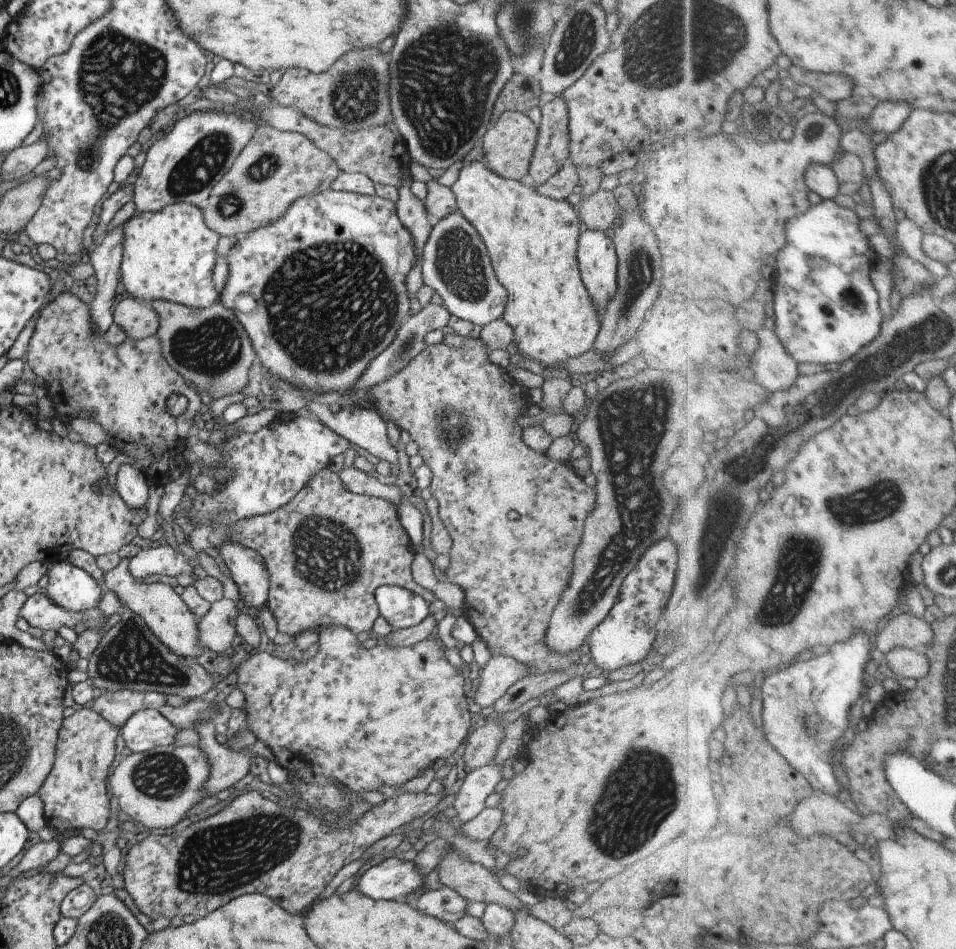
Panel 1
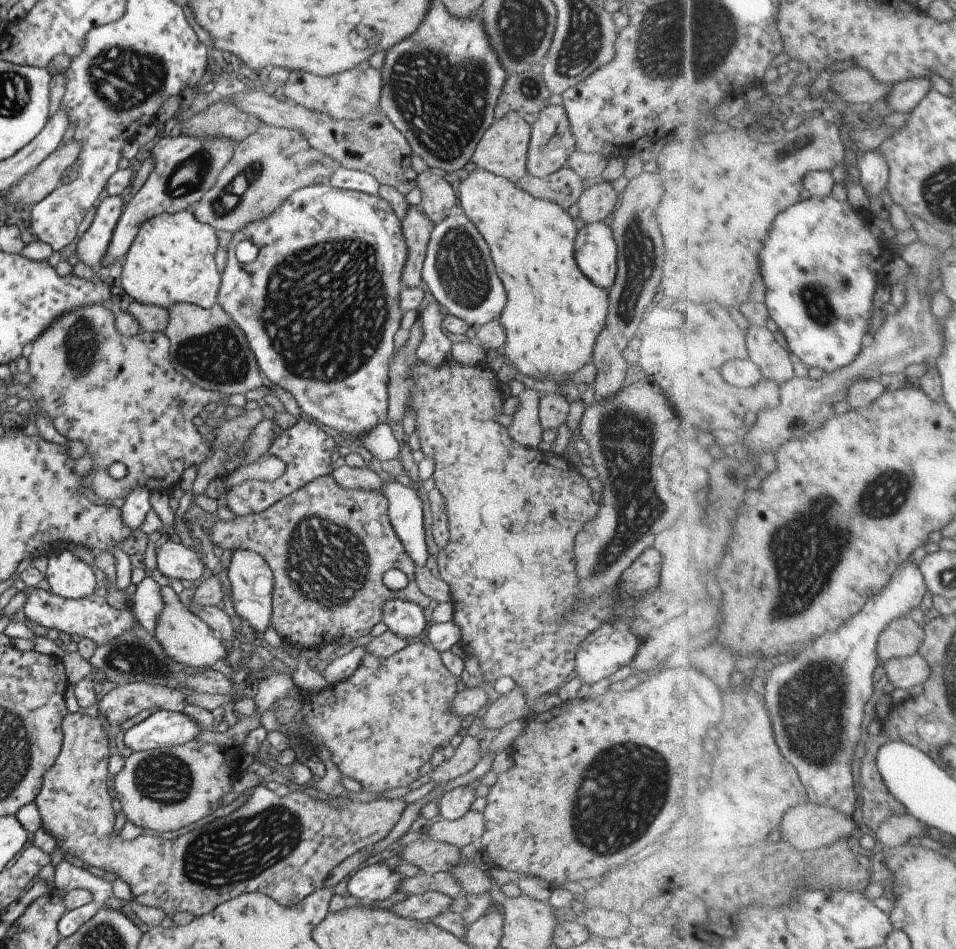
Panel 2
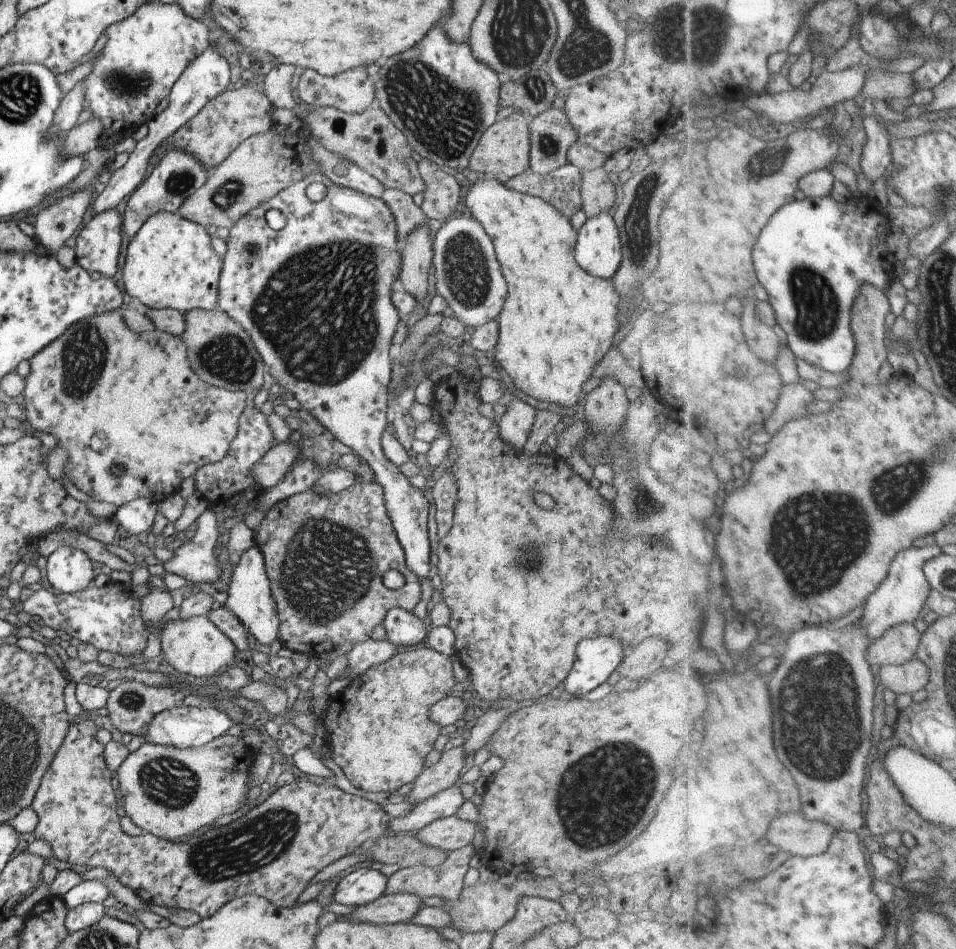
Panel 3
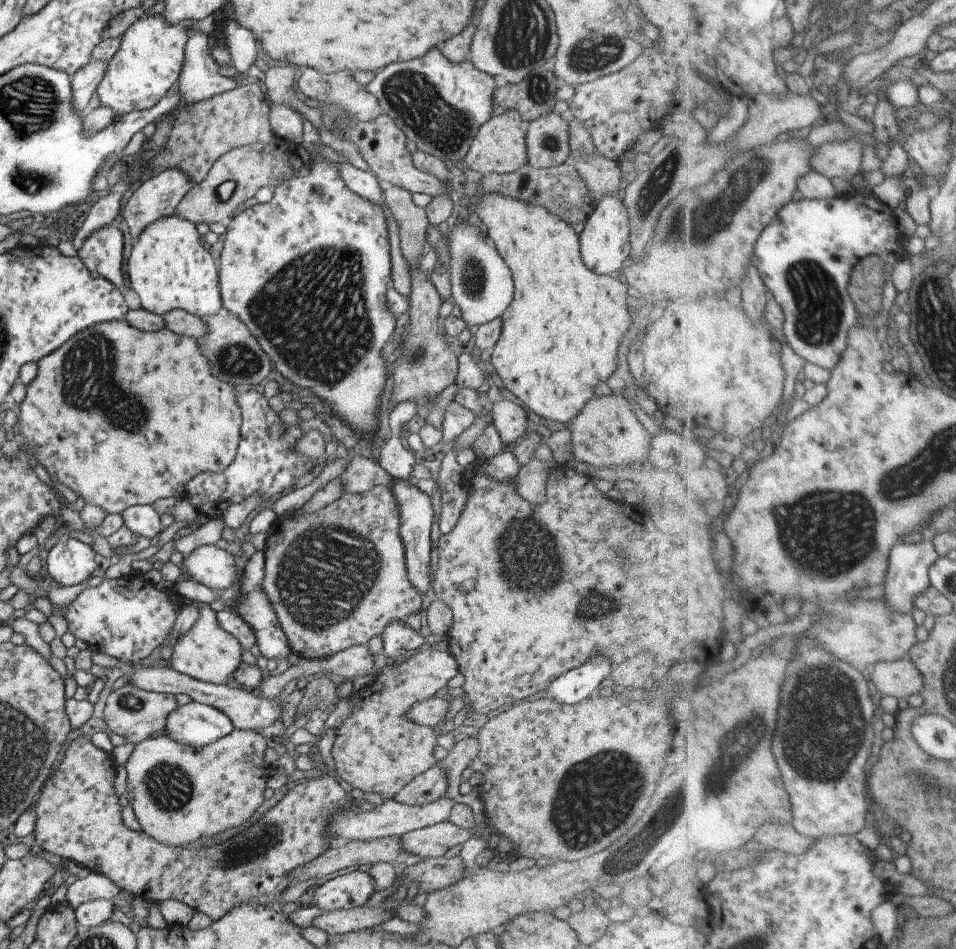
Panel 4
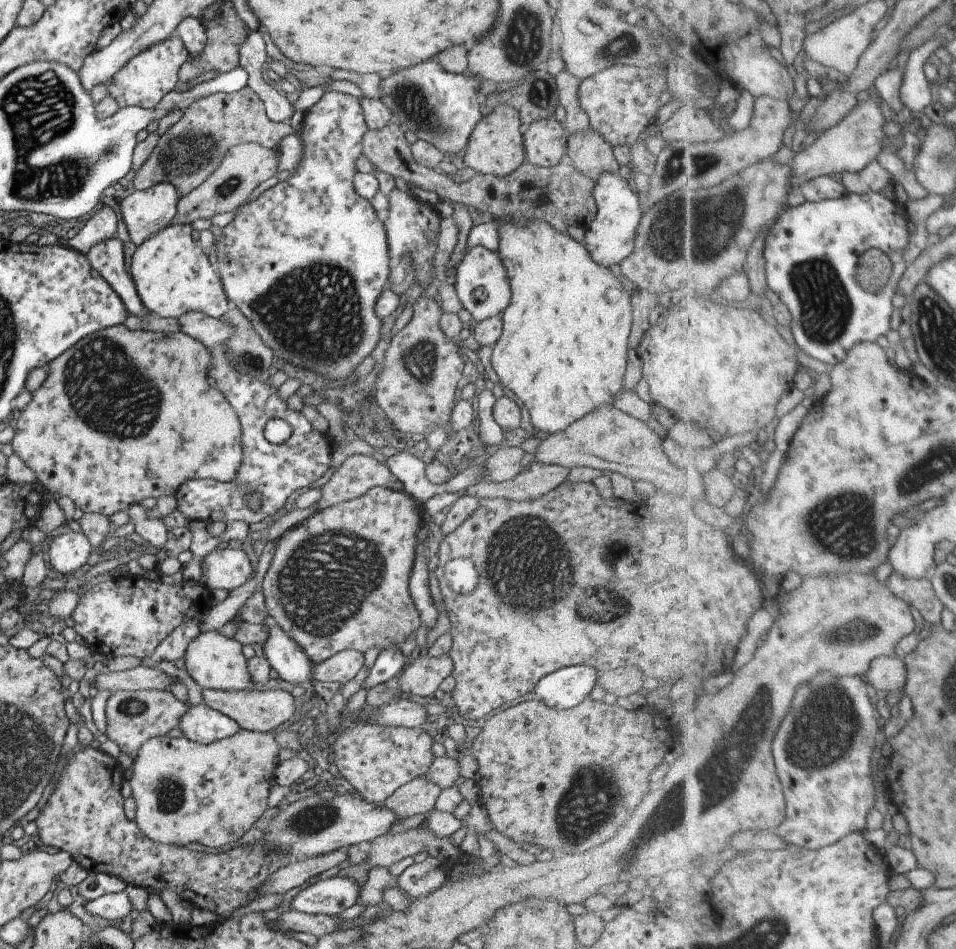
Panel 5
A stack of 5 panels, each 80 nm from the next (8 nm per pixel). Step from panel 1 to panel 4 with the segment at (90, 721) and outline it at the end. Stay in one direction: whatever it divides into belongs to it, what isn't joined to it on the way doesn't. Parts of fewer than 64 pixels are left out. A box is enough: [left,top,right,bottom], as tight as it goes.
[33,735,359,921]

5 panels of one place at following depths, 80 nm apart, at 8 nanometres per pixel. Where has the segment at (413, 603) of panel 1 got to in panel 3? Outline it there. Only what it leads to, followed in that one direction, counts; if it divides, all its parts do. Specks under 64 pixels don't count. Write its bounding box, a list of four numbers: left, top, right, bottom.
[382,607,426,650]

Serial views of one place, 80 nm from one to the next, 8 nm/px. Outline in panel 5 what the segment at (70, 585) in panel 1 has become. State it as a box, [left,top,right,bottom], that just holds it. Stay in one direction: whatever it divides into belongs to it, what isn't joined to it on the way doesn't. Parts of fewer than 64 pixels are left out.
[44,532,91,576]

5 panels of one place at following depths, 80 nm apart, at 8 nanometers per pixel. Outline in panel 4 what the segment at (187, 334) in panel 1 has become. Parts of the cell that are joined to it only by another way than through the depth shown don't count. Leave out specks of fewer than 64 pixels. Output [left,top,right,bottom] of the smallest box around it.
[196,308,271,391]

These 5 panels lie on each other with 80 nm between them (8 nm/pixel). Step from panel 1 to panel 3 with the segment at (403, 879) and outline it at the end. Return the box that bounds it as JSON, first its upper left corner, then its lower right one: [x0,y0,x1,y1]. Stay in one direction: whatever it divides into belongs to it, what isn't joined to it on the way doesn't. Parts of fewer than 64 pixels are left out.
[333,867,388,906]

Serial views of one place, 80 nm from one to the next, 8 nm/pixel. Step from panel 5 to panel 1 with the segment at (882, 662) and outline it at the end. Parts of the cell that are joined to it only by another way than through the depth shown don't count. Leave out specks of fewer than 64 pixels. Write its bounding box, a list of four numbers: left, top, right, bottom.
[886,647,932,680]

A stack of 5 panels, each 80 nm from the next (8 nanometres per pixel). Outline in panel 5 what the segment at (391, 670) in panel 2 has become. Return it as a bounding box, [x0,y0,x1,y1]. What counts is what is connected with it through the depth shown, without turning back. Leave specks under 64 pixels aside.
[332,649,453,803]

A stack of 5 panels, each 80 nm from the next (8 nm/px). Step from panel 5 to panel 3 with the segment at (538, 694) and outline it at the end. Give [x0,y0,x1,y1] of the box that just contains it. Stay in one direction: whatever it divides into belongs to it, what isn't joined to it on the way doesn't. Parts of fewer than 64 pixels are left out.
[563,635,626,699]

